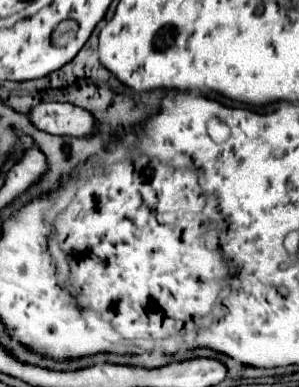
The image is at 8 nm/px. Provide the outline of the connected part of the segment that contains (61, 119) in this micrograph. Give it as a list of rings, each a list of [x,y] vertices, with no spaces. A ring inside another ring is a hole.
[[[38,103],[28,111],[30,123],[50,135],[82,137],[92,133],[94,117],[70,103]]]

